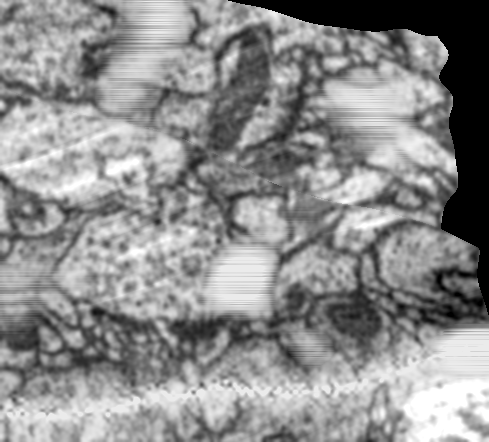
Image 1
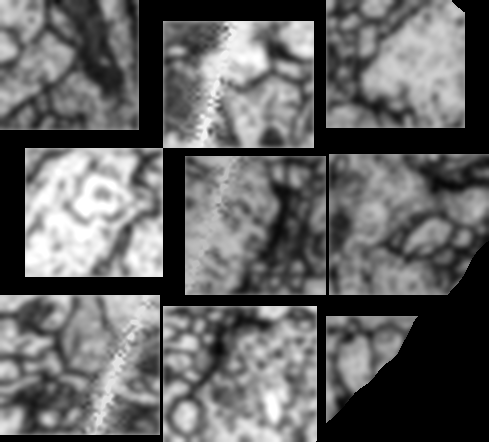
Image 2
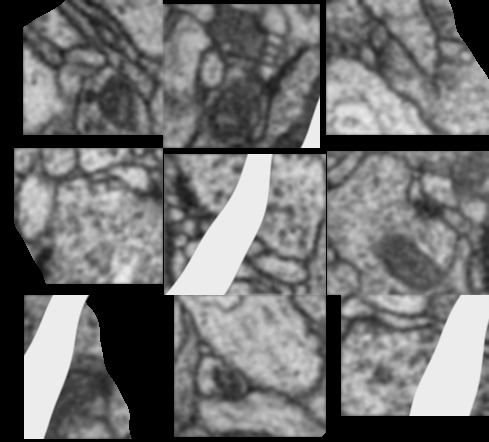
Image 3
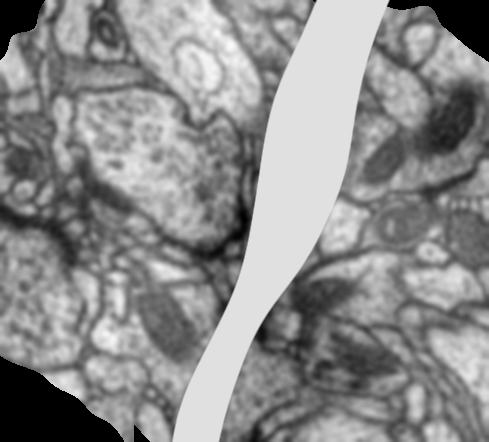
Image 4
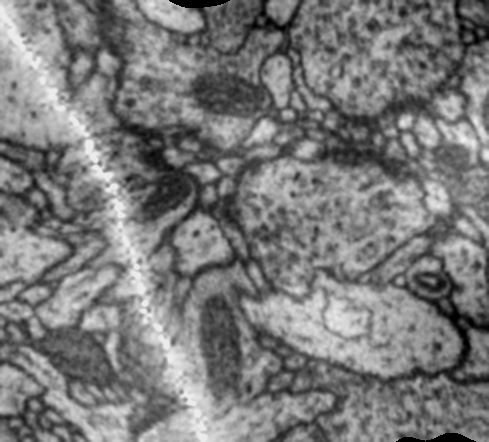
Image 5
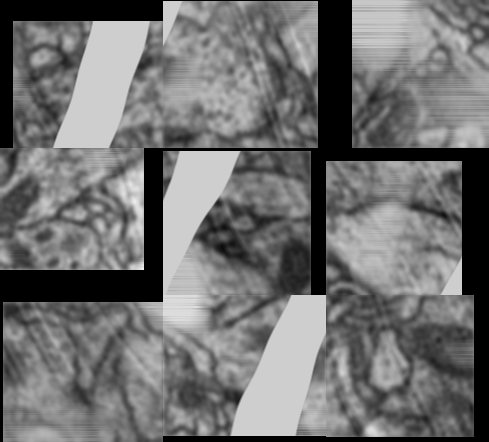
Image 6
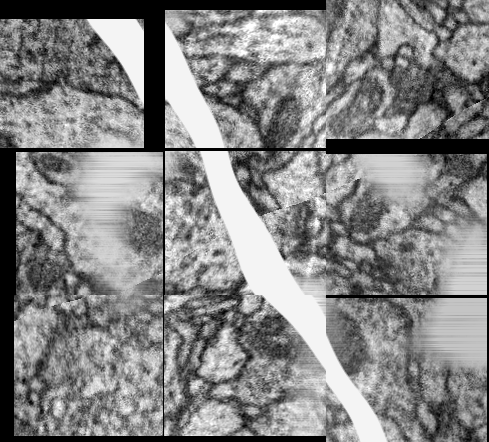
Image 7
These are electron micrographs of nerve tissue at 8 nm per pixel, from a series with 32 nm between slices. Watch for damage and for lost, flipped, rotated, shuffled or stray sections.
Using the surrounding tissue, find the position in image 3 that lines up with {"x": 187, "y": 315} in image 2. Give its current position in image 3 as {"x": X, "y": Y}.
{"x": 206, "y": 219}

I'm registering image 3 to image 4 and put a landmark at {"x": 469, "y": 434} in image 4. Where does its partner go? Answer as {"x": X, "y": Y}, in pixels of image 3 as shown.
{"x": 68, "y": 6}

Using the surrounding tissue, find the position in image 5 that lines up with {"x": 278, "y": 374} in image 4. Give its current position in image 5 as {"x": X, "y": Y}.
{"x": 149, "y": 117}

